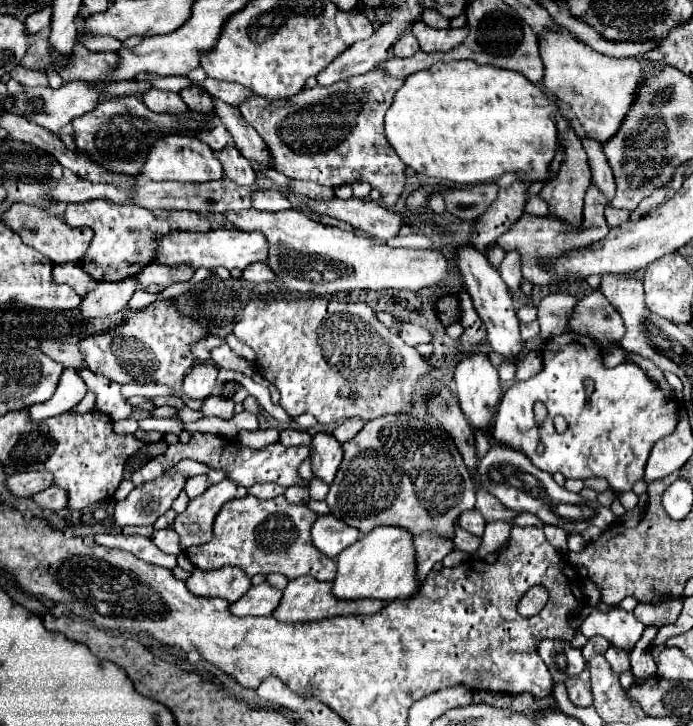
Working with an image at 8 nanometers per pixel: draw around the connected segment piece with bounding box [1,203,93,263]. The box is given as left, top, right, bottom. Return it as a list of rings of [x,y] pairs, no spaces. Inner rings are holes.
[[[15,203],[11,205],[1,221],[11,227],[11,231],[15,231],[25,245],[37,249],[39,253],[47,255],[53,263],[69,263],[69,261],[79,261],[83,257],[83,253],[89,247],[89,241],[93,237],[93,231],[89,227],[69,227],[65,225],[59,217],[55,215],[47,215],[45,211],[41,211],[39,207],[33,205],[23,205],[23,203]]]

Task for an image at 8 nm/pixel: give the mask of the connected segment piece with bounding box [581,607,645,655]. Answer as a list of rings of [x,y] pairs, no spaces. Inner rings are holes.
[[[593,607],[591,614],[581,625],[581,633],[587,639],[601,635],[613,647],[627,651],[627,655],[633,653],[643,629],[645,625],[639,623],[639,619],[635,619],[633,611],[625,611],[621,607],[611,607],[609,613],[602,613]]]

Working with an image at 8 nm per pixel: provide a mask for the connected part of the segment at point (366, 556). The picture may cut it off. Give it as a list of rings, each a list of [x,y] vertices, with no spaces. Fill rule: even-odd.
[[[375,527],[369,535],[343,549],[337,557],[337,577],[331,593],[337,599],[407,599],[419,591],[415,581],[415,549],[413,539],[399,527]]]

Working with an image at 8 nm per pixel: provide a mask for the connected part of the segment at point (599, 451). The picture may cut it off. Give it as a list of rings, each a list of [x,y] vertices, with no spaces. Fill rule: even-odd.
[[[563,333],[549,341],[541,355],[543,369],[535,377],[519,381],[503,393],[493,423],[495,443],[523,451],[535,467],[551,475],[561,473],[565,479],[603,477],[615,493],[631,491],[631,487],[643,479],[645,463],[655,441],[675,431],[675,399],[665,397],[659,385],[643,375],[641,367],[631,361],[613,369],[605,367],[601,345],[591,337]],[[585,379],[593,379],[593,395],[585,393]],[[537,401],[543,401],[547,407],[543,423],[535,421],[533,405]],[[555,415],[565,415],[569,423],[569,429],[561,435],[553,427]],[[539,443],[545,447],[543,455],[537,455]]]

